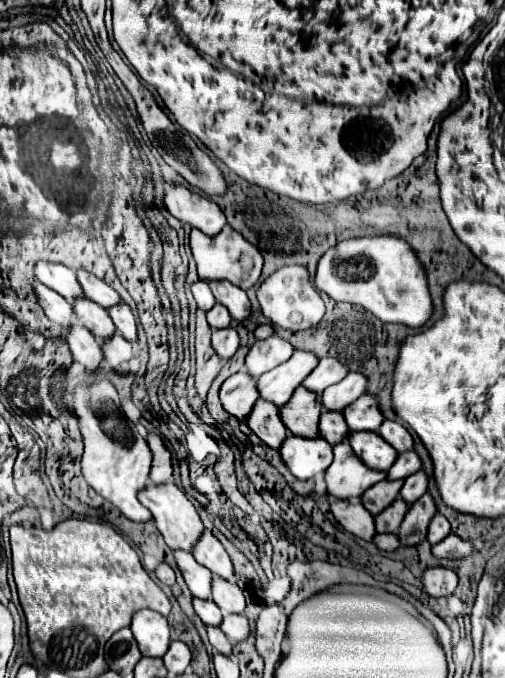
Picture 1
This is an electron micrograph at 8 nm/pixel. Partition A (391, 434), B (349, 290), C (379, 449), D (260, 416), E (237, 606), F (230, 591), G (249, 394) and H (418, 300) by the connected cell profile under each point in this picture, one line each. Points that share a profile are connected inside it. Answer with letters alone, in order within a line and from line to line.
A
B H
C
D
E F
G

